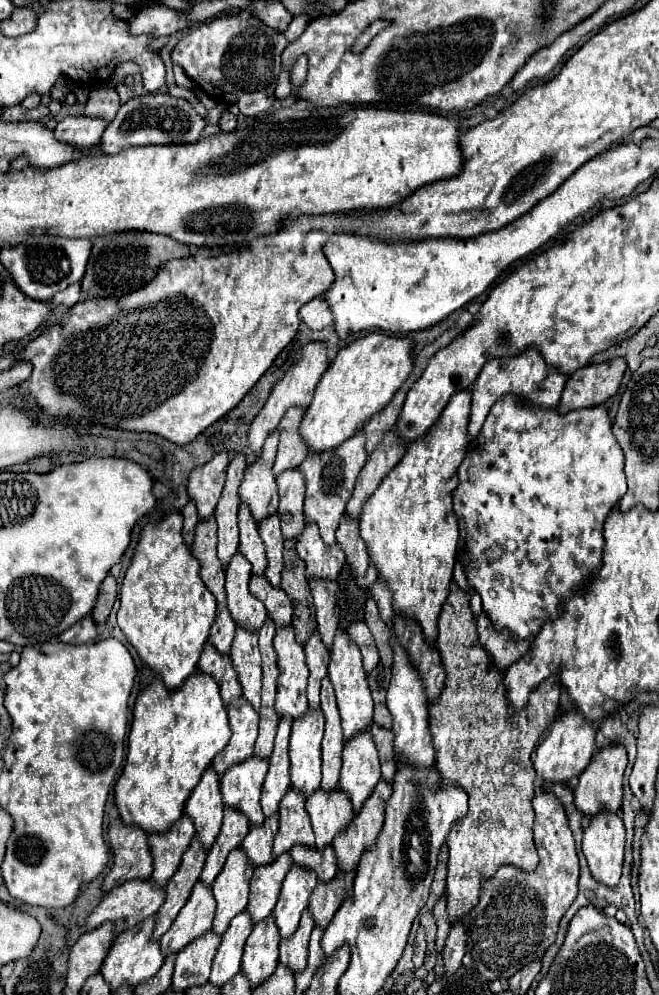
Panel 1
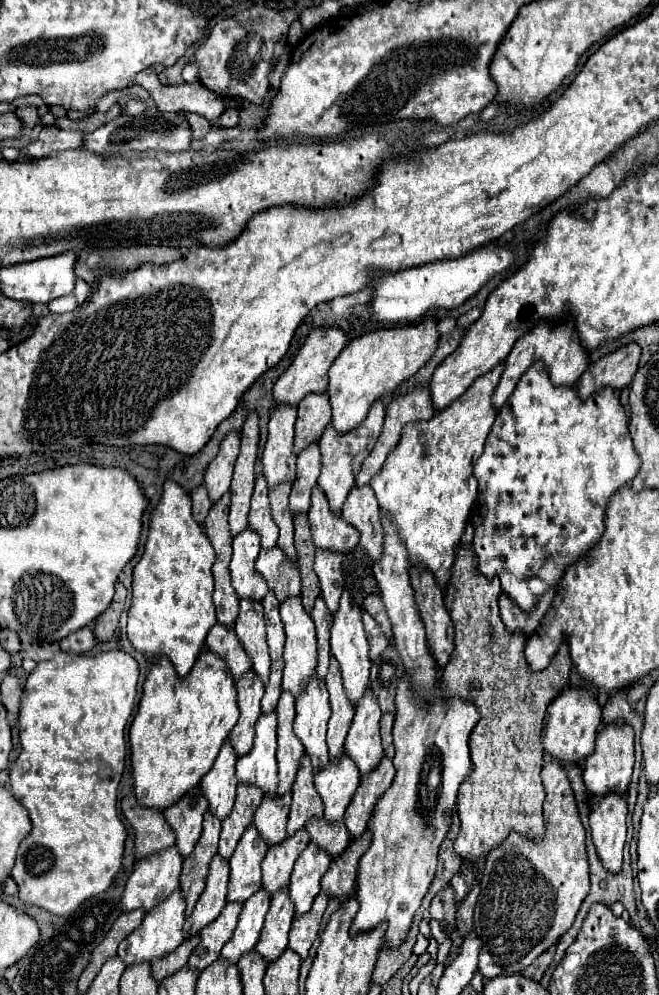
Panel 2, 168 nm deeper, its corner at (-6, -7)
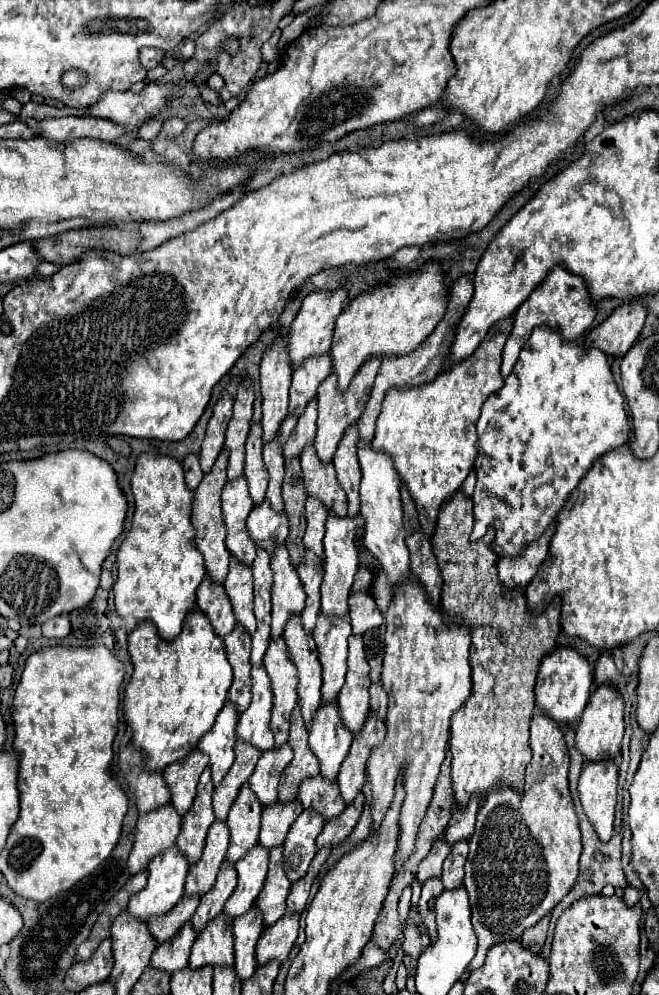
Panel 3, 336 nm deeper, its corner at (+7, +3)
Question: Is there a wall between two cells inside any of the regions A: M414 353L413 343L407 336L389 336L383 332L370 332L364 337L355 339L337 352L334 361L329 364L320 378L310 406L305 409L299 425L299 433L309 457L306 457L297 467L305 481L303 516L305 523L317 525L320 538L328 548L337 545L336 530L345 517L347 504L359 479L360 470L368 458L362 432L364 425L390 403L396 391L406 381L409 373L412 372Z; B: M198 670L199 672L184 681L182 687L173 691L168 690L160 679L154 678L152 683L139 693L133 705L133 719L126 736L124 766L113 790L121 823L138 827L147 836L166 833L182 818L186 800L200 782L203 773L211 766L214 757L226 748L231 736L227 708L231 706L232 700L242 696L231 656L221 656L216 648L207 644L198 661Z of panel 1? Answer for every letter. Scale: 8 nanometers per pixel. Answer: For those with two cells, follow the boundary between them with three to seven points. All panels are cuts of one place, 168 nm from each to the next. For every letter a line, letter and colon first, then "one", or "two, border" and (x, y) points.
A: two, border (361, 431), (356, 432), (336, 448), (328, 449), (322, 454), (309, 455)
B: two, border (198, 672), (208, 675), (215, 682), (219, 689), (220, 700), (226, 708)

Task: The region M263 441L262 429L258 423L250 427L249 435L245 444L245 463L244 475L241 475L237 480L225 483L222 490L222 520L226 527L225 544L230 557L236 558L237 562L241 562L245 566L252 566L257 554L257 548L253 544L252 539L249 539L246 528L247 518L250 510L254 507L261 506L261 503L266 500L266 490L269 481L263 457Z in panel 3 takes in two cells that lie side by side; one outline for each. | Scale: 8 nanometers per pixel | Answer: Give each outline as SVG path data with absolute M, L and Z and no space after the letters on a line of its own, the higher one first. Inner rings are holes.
M258 423L250 427L245 444L244 475L248 491L254 507L261 506L266 500L266 490L269 481L263 457L262 429Z
M245 475L225 483L222 490L222 520L226 527L225 544L230 557L245 566L252 566L257 548L249 539L246 528L253 502L248 491Z

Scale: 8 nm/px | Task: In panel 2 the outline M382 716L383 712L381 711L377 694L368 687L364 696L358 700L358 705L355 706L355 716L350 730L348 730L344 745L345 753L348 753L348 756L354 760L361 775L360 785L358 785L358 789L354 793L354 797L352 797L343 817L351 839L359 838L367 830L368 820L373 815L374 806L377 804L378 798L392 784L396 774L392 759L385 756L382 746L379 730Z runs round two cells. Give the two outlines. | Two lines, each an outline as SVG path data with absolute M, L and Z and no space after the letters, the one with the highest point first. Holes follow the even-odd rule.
M368 687L355 706L355 716L344 745L345 753L354 760L360 775L372 772L385 756L379 730L382 716L377 694Z
M384 756L372 772L361 775L360 785L343 817L351 839L359 838L367 830L368 820L373 815L374 806L381 794L394 781L395 774L392 759Z

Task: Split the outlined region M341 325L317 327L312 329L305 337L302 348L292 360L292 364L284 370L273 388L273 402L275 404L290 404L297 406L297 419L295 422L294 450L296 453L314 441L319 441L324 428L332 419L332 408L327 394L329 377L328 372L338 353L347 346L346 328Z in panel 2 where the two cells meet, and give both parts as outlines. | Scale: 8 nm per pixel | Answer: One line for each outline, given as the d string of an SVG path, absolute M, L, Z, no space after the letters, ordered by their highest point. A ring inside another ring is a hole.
M330 325L329 327L317 327L312 329L305 337L302 348L292 360L292 364L284 370L273 388L273 402L275 404L290 404L297 406L302 398L311 392L327 392L329 377L328 372L332 363L338 357L338 353L347 346L348 339L346 328L341 325Z
M311 392L297 404L294 450L296 453L314 441L319 441L324 428L332 419L332 408L327 392Z

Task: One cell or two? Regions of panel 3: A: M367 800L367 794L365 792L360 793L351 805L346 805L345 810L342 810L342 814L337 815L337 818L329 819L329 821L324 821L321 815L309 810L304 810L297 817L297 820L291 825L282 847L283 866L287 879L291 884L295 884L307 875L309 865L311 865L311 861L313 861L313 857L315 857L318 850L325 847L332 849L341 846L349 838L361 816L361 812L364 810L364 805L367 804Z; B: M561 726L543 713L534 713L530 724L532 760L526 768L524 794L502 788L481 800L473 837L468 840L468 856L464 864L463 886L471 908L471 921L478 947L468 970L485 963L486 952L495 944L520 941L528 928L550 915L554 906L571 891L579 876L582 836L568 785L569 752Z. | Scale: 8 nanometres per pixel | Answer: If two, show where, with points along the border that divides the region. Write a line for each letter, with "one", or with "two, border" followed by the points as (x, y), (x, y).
A: two, border (325, 821), (322, 830), (315, 840), (315, 846), (318, 849)
B: one

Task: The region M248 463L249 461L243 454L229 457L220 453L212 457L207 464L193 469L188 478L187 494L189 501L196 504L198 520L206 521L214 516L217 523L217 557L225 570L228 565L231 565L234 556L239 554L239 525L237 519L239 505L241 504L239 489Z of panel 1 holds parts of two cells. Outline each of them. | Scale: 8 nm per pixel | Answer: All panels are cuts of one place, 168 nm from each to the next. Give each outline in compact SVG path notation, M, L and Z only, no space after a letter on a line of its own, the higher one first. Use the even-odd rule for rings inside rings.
M220 453L205 465L190 472L187 484L189 501L196 504L198 520L206 521L214 514L222 488L224 488L227 467L231 457Z
M239 454L231 457L227 467L224 488L214 509L217 523L217 557L226 570L234 556L239 554L239 525L237 514L241 499L239 489L249 461Z

